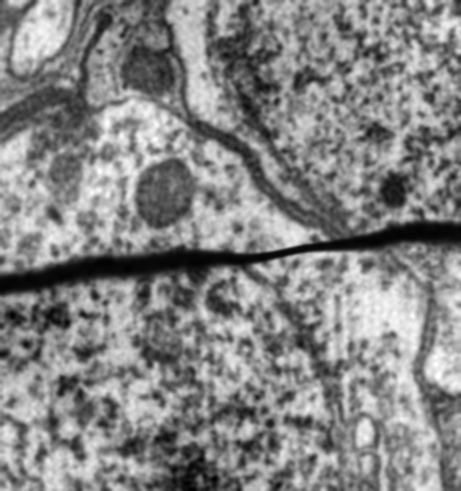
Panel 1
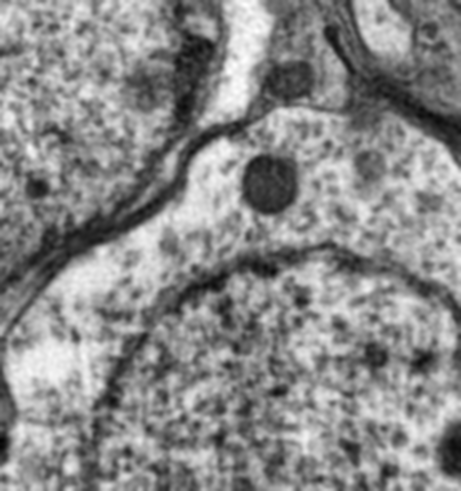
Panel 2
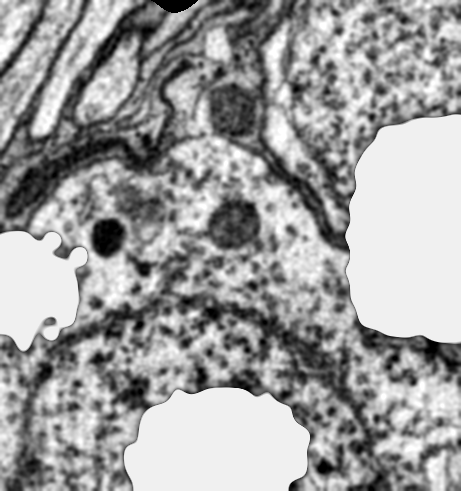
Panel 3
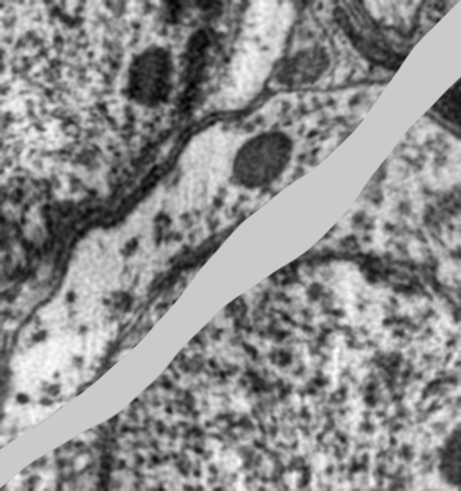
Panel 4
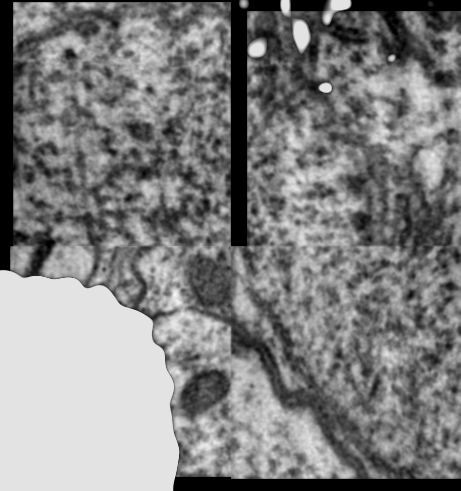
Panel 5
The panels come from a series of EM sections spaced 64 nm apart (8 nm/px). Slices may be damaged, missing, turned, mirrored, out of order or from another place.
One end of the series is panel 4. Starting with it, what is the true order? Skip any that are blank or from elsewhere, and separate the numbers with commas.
4, 2, 1, 3, 5

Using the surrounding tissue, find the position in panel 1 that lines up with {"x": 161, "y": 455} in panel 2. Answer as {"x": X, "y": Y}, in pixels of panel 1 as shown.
{"x": 273, "y": 427}

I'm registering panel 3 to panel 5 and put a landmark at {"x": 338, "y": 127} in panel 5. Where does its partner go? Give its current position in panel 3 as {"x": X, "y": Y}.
{"x": 359, "y": 434}

